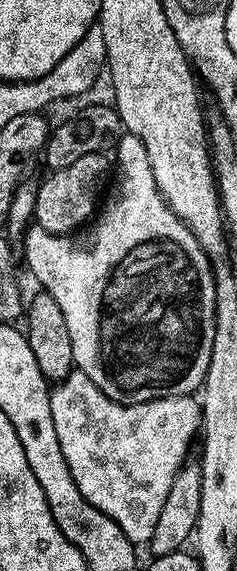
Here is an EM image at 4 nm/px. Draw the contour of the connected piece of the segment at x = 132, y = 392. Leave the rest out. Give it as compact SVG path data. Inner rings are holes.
M124 135L113 150L113 188L115 197L107 201L107 206L98 210L97 216L90 222L89 227L80 228L70 235L51 234L41 226L32 224L21 238L23 253L27 256L27 265L33 276L39 280L38 288L42 292L53 295L57 299L57 307L61 307L61 315L65 315L65 324L69 327L69 340L73 343L74 368L80 373L89 375L93 383L109 399L119 401L123 405L136 405L162 397L182 397L191 395L202 386L203 376L209 367L209 351L213 347L213 327L215 326L215 277L211 274L211 261L205 255L201 243L185 227L185 223L167 206L167 201L154 182L153 170L149 165L148 152L145 151L141 139Z

